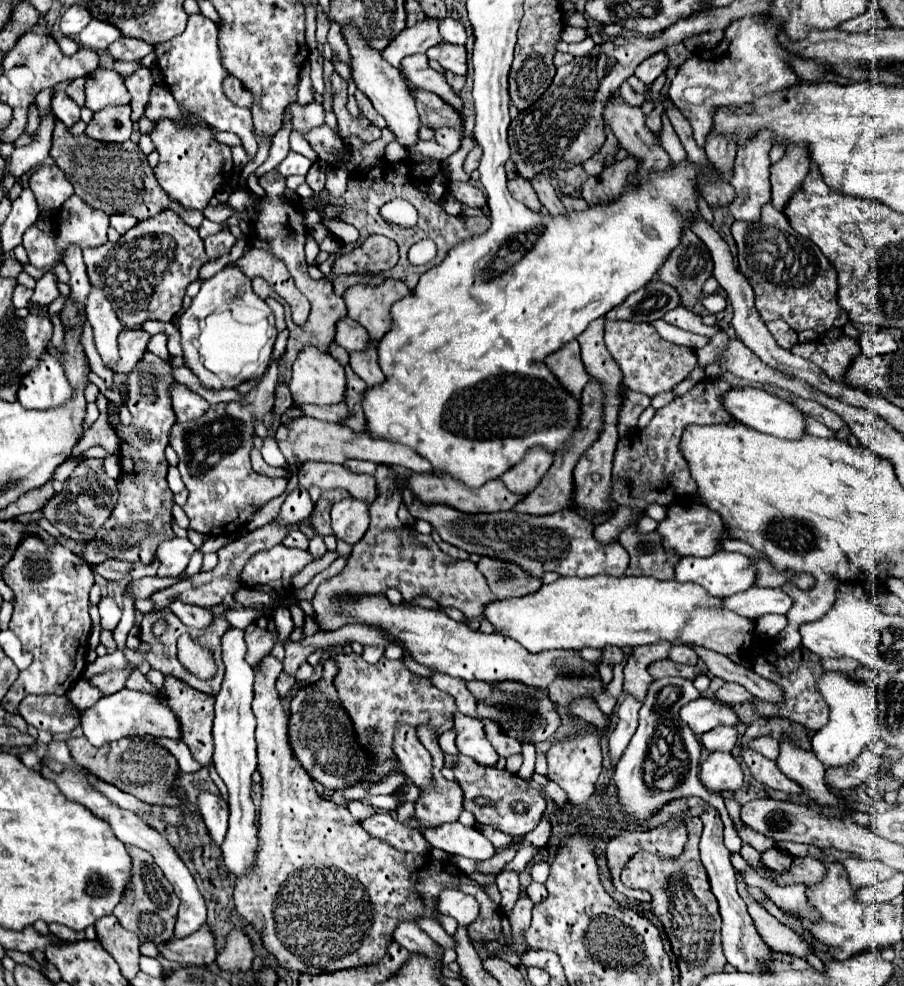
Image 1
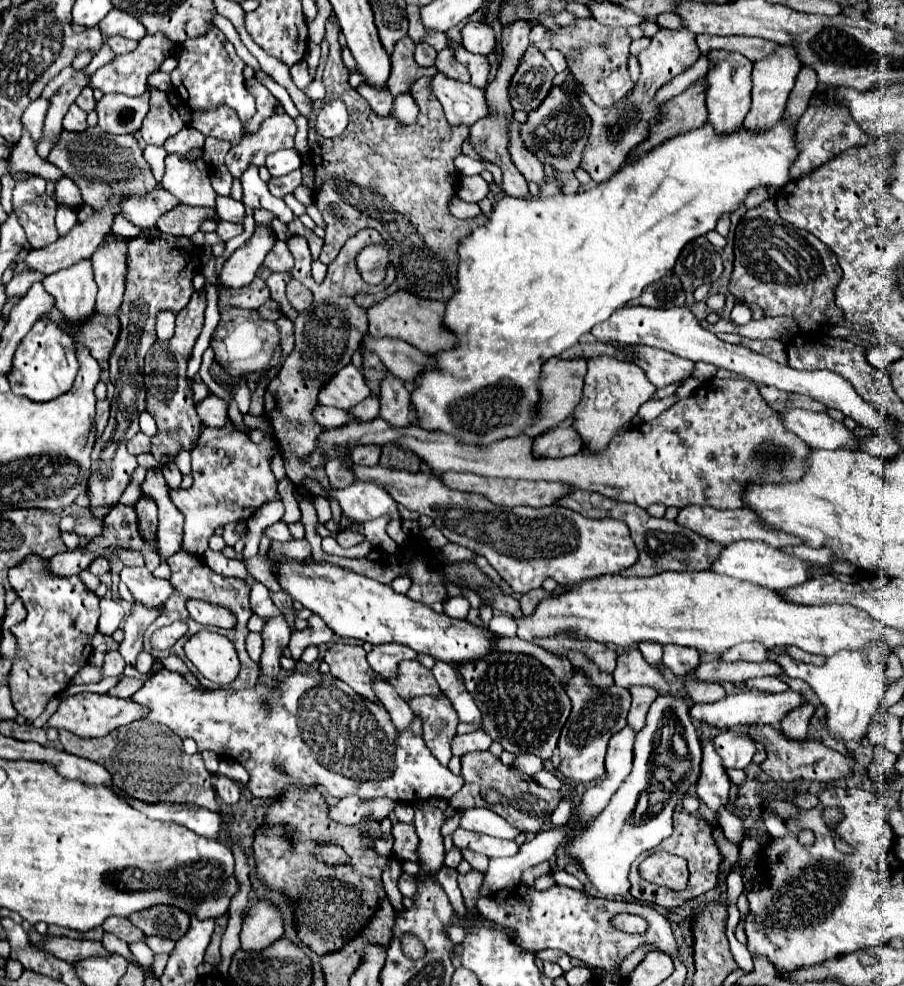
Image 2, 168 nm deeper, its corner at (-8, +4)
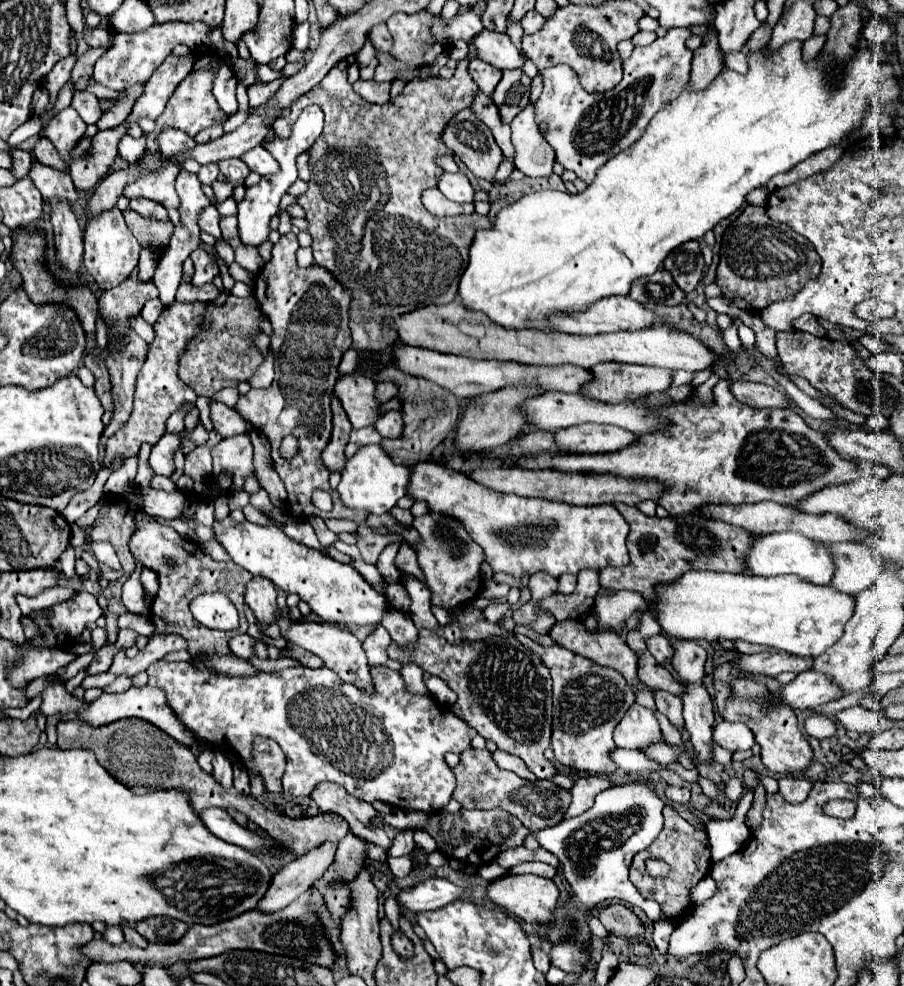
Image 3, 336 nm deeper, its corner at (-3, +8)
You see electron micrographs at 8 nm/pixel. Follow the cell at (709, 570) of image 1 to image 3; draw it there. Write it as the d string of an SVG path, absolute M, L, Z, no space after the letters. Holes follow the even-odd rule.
M773 532L755 538L745 552L745 568L757 576L779 576L779 574L795 574L803 580L811 580L813 584L829 584L833 578L835 564L831 554L813 540L795 534L795 532Z

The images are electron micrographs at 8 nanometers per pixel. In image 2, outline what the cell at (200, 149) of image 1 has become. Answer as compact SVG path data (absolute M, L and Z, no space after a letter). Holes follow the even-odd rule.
M178 154L166 156L162 186L168 188L168 192L172 192L174 196L178 196L186 206L214 208L216 192L210 184L208 170L198 170L196 164L184 164Z

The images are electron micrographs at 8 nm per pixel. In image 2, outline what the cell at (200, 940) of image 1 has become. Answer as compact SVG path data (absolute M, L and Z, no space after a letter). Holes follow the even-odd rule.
M146 936L144 942L156 954L160 954L160 952L172 952L174 950L174 942L168 940L168 938L162 938L162 936Z

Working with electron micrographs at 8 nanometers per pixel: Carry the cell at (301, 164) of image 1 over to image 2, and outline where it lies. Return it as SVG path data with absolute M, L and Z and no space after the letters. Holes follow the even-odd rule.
M292 148L292 150L280 150L274 154L266 156L266 168L272 176L284 176L296 168L302 166L300 154Z

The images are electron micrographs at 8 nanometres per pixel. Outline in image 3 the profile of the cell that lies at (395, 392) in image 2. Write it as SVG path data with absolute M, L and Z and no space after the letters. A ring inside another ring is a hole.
M397 410L385 412L385 414L375 422L375 428L377 428L377 432L379 432L383 438L395 438L395 436L399 436L399 434L401 434L401 428L403 428L401 412L397 412Z

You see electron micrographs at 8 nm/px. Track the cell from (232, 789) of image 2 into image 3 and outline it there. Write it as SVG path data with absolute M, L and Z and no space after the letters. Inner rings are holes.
M215 752L213 778L215 778L223 788L231 788L231 786L233 786L233 768L231 768L229 760L227 760L221 752Z

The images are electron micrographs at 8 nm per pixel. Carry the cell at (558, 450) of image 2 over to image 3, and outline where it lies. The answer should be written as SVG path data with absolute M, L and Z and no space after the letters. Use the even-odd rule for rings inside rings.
M579 424L575 428L561 428L553 432L555 444L563 452L593 454L593 452L617 452L635 442L635 436L623 428L611 424Z

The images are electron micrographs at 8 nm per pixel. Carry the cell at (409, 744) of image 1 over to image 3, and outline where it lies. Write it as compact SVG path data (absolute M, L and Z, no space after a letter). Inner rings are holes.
M299 620L293 622L287 630L287 640L295 646L301 646L317 656L321 656L325 660L325 666L335 670L345 682L355 684L359 690L371 694L375 692L375 684L371 684L371 672L369 672L369 662L367 656L363 652L361 642L345 628L337 626L337 624L329 624L329 622L313 622L313 620Z

